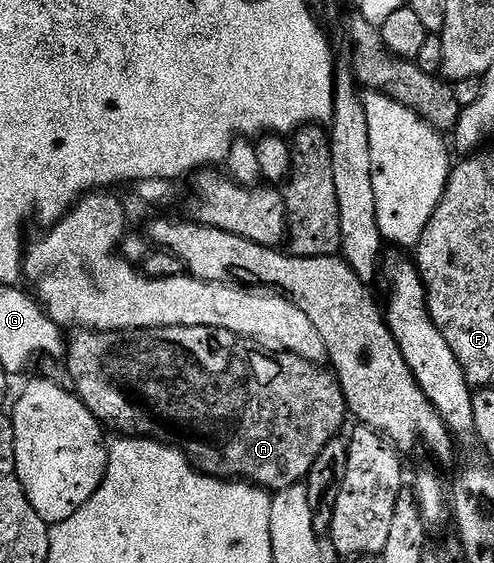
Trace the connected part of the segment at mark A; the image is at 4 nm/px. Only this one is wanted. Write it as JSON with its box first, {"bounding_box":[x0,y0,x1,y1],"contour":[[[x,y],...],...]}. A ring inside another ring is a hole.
{"bounding_box":[67,327,347,493],"contour":[[[156,327],[150,331],[91,331],[81,329],[74,339],[67,343],[67,366],[72,390],[78,399],[97,419],[97,422],[109,427],[113,433],[125,437],[140,437],[142,439],[156,438],[159,443],[176,444],[189,457],[190,463],[204,475],[212,475],[215,479],[244,481],[255,487],[263,487],[270,493],[276,493],[294,487],[309,477],[311,465],[315,465],[315,457],[323,453],[323,449],[342,434],[341,426],[347,420],[345,394],[336,374],[324,366],[318,365],[298,355],[282,354],[281,359],[272,359],[269,355],[253,355],[249,359],[246,340],[227,329],[211,329],[210,327]]]}

